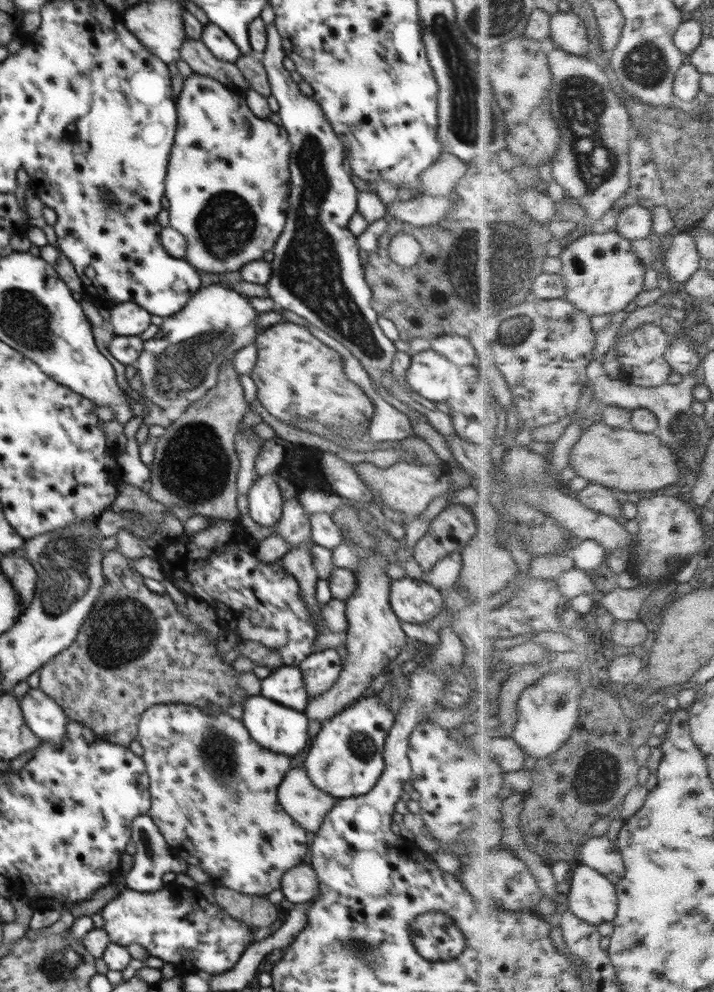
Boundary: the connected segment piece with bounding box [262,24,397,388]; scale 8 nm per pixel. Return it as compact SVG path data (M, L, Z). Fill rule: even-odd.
M275 24L266 25L267 45L262 54L262 64L267 73L272 95L278 101L275 108L282 120L282 126L288 133L290 149L290 208L288 208L286 226L273 246L274 260L271 262L273 277L266 288L269 297L282 309L286 309L304 318L308 323L323 330L328 336L346 347L365 368L376 388L384 387L382 374L390 371L390 364L397 349L378 326L377 313L372 309L370 286L364 278L364 266L358 255L357 237L350 232L349 222L357 212L357 188L350 174L344 170L343 142L324 114L318 102L300 92L297 83L283 66L286 56L281 45L281 36Z

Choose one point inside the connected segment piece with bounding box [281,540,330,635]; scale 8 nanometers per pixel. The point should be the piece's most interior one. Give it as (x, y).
(298, 562)

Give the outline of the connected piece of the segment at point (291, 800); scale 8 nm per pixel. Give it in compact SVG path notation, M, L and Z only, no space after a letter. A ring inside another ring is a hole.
M302 765L287 772L277 789L277 798L293 820L314 834L320 829L326 814L336 801L310 781Z

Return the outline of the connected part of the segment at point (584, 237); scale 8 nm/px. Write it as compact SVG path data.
M618 230L579 233L567 243L562 256L563 274L568 282L566 298L576 307L594 315L614 315L633 308L636 298L644 292L648 268L632 246L632 240Z

